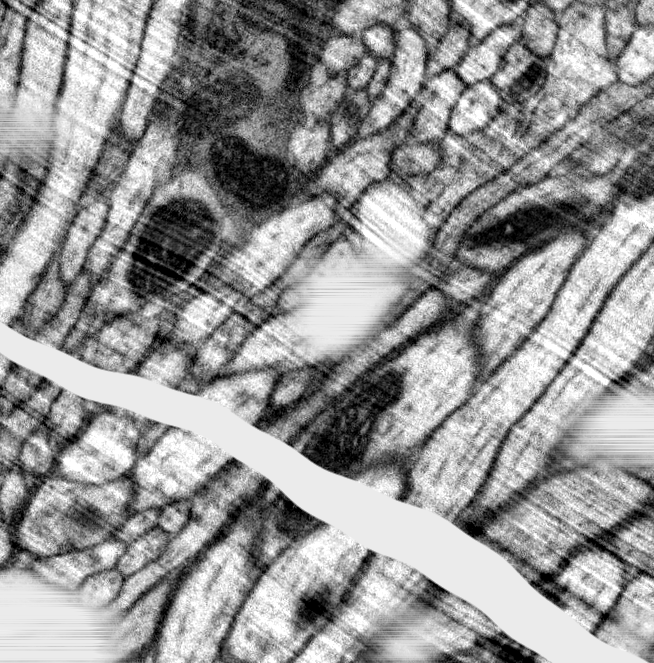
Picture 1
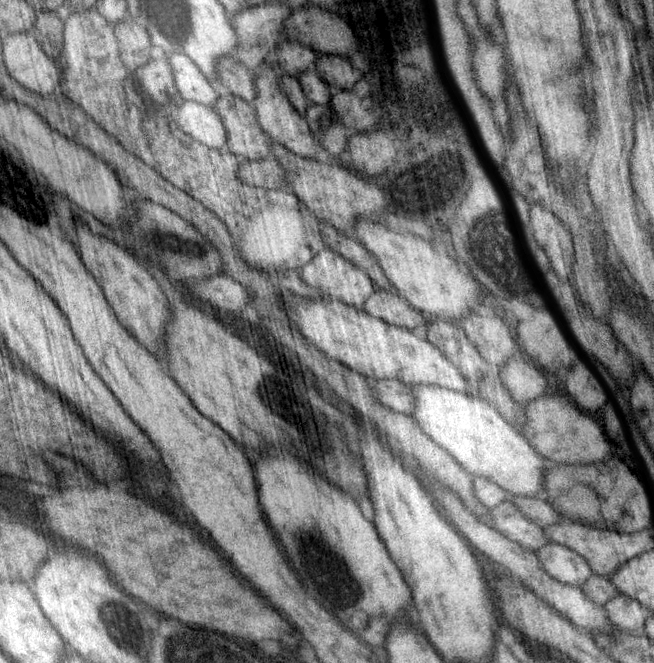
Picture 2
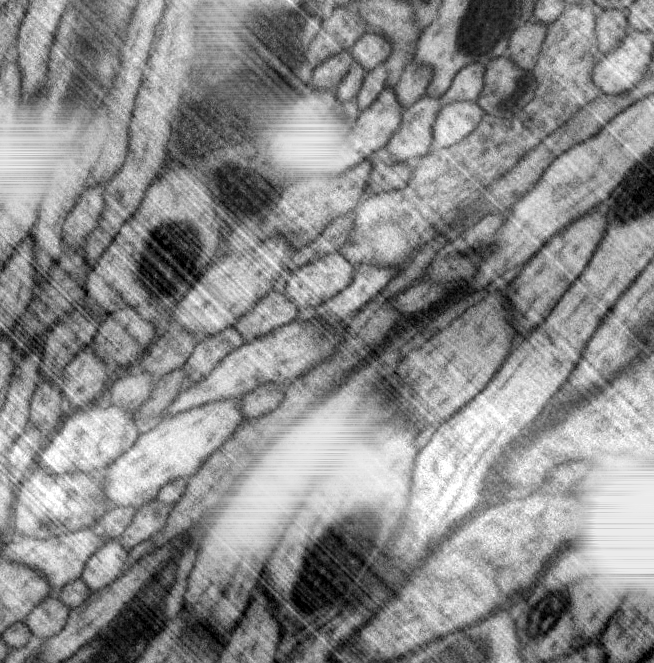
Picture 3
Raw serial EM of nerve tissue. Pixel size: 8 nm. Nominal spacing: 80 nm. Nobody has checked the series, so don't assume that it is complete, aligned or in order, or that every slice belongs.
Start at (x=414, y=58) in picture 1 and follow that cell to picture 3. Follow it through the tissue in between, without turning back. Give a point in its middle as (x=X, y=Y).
(x=376, y=125)

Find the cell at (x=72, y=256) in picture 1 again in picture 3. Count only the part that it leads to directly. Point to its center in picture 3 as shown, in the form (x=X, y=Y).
(x=87, y=215)

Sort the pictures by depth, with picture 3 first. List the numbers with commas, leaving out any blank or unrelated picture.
3, 2, 1

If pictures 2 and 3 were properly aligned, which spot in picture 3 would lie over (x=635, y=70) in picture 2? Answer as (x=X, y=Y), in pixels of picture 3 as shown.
(x=11, y=67)

